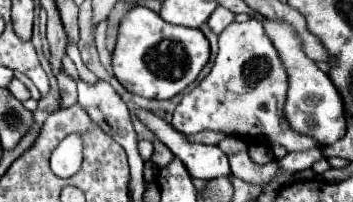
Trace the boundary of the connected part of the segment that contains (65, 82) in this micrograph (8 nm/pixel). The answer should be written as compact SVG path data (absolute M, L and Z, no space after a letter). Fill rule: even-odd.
M65 69L59 71L57 81L59 81L59 89L61 89L61 107L75 105L77 103L77 87L75 87L75 81L65 73Z

